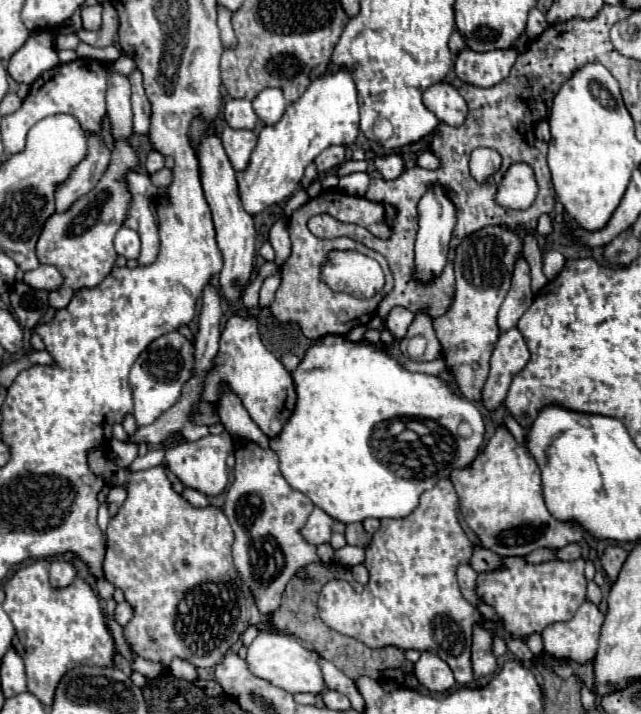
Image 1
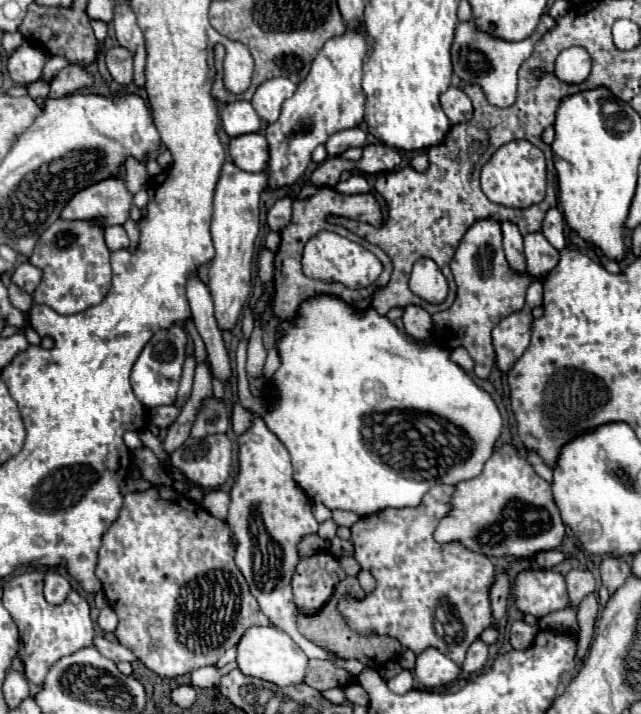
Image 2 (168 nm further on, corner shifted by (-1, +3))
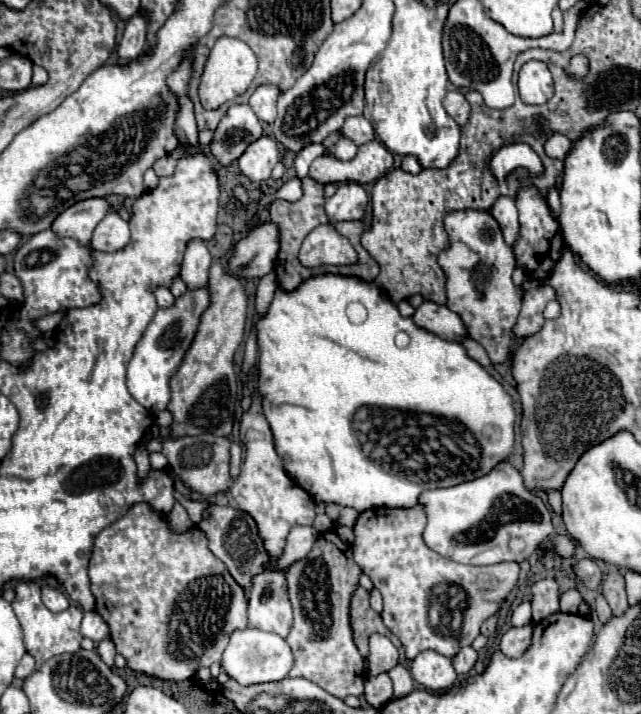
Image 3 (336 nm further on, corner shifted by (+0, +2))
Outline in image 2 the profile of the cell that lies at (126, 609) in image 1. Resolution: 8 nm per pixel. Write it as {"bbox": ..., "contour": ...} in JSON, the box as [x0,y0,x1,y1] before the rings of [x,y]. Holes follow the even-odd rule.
{"bbox":[97,607,117,633],"contour":[[[105,607],[105,609],[101,609],[97,623],[99,623],[99,627],[101,627],[103,631],[113,633],[115,627],[117,627],[117,613],[115,613],[111,607]]]}

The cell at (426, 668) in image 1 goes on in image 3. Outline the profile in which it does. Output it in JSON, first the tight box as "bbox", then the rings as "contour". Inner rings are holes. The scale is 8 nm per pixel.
{"bbox":[410,650,456,690],"contour":[[[426,650],[418,654],[412,662],[410,674],[426,690],[444,690],[450,688],[456,680],[452,660],[434,650]]]}

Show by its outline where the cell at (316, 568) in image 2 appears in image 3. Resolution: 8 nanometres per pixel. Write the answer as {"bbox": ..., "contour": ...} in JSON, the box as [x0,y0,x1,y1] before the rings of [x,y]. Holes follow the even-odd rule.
{"bbox":[286,530,366,698],"contour":[[[326,530],[314,542],[310,554],[286,568],[288,598],[294,612],[288,646],[294,654],[290,678],[308,678],[336,698],[350,694],[362,696],[366,682],[366,666],[360,656],[350,628],[350,600],[358,590],[362,576],[360,566],[352,560],[352,548],[334,530]]]}

